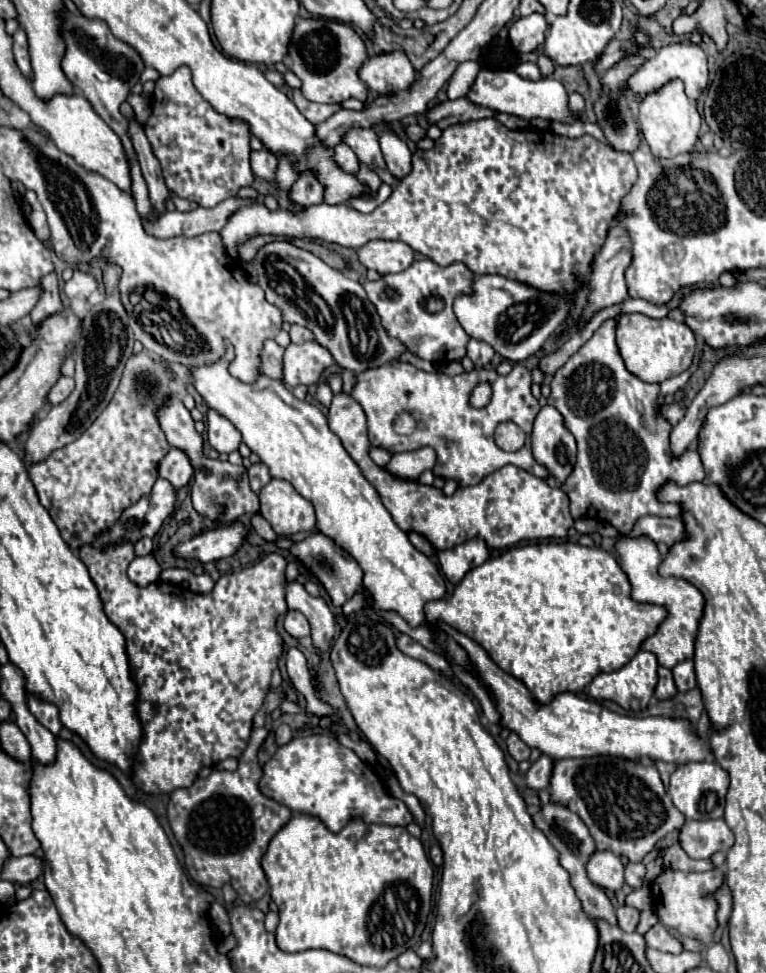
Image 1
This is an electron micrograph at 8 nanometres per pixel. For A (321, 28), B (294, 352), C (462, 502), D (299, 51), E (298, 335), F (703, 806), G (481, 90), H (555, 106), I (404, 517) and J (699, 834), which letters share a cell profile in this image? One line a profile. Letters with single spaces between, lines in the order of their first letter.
A D
B
C I
E
F
G H
J

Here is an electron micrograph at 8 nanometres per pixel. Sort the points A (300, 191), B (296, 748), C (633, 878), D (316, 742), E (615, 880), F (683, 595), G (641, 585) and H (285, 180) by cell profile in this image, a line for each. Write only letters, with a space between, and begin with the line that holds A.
A
B D
C
E
F G
H

